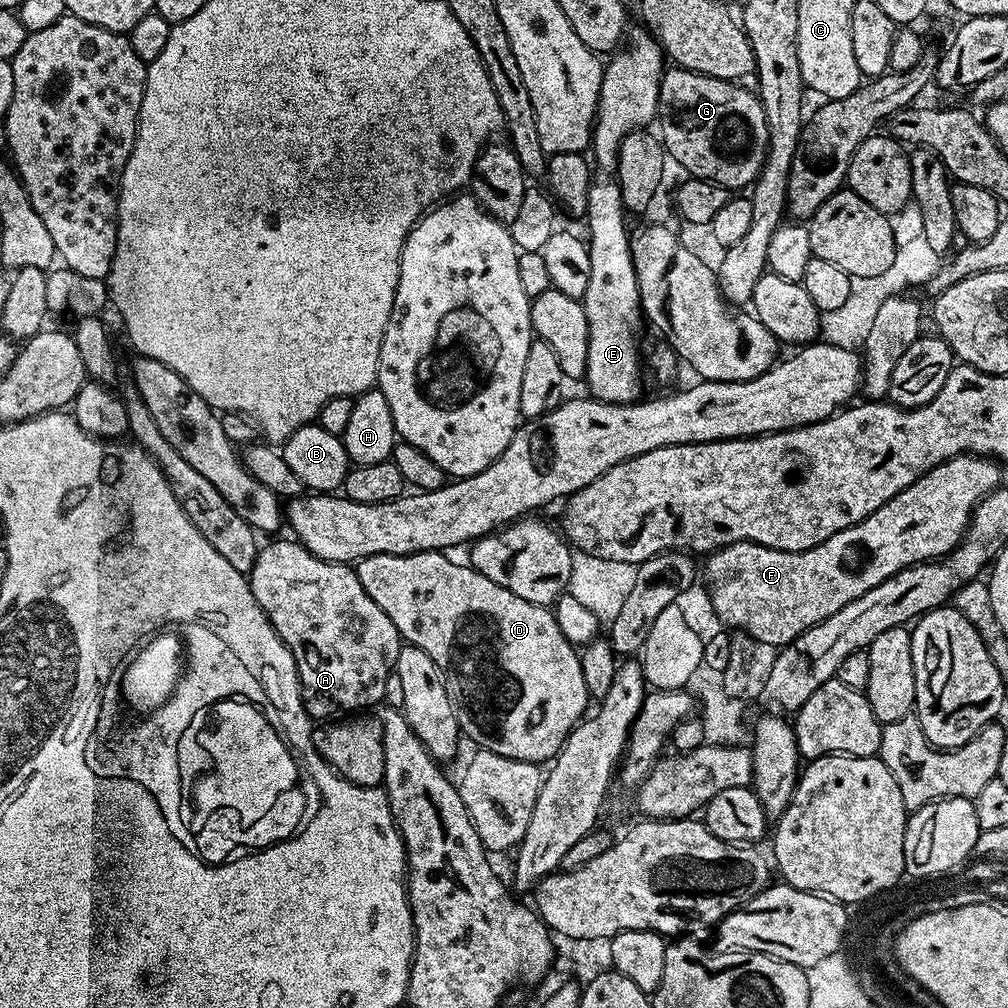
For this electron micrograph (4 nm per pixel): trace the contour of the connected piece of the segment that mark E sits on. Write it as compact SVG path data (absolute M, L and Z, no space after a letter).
M600 178L588 187L588 197L586 198L586 210L584 216L588 220L588 236L586 235L586 243L588 245L588 253L590 254L590 283L586 285L586 294L583 298L583 306L586 310L586 326L590 330L590 346L586 350L586 370L583 379L588 380L588 388L593 397L607 404L634 404L641 399L640 393L640 364L642 368L642 352L640 356L640 327L645 327L646 317L640 307L640 287L638 286L638 278L634 270L634 262L632 261L632 250L630 247L630 228L624 225L624 216L626 217L626 209L622 202L622 190L619 183L612 178Z

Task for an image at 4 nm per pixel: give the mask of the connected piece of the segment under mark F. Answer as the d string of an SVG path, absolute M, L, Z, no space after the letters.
M965 454L950 458L922 474L914 483L906 486L906 490L890 498L890 502L874 510L874 514L862 522L826 538L826 542L805 552L787 552L749 540L719 548L702 564L702 580L708 589L713 610L724 626L748 633L761 646L789 644L810 626L830 618L830 614L838 614L846 602L854 602L854 598L862 598L866 590L874 590L874 586L886 582L886 578L895 572L909 568L911 564L939 560L953 552L968 529L972 511L990 493L1001 487L1000 468L997 461L987 456Z

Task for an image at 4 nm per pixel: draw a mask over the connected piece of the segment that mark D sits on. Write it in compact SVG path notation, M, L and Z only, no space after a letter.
M443 551L415 552L405 556L374 554L355 561L354 567L358 574L358 582L362 582L366 594L370 594L370 598L374 598L374 602L378 602L378 606L382 606L382 614L386 614L386 618L390 618L390 622L394 622L394 626L400 631L401 641L407 642L411 647L422 650L426 654L430 654L430 658L434 658L444 679L446 694L452 703L456 720L460 723L460 731L467 739L469 736L476 743L474 745L477 749L492 751L504 758L518 759L537 765L543 762L542 760L551 761L560 751L565 738L572 733L572 729L589 711L590 697L586 690L586 682L582 678L580 652L577 645L572 644L562 634L555 615L545 605L526 602L526 598L518 598L518 594L510 594L510 590L498 586L498 582L490 582L490 578L486 578L467 563L464 563L465 565L455 564L448 556L451 555L445 554Z

